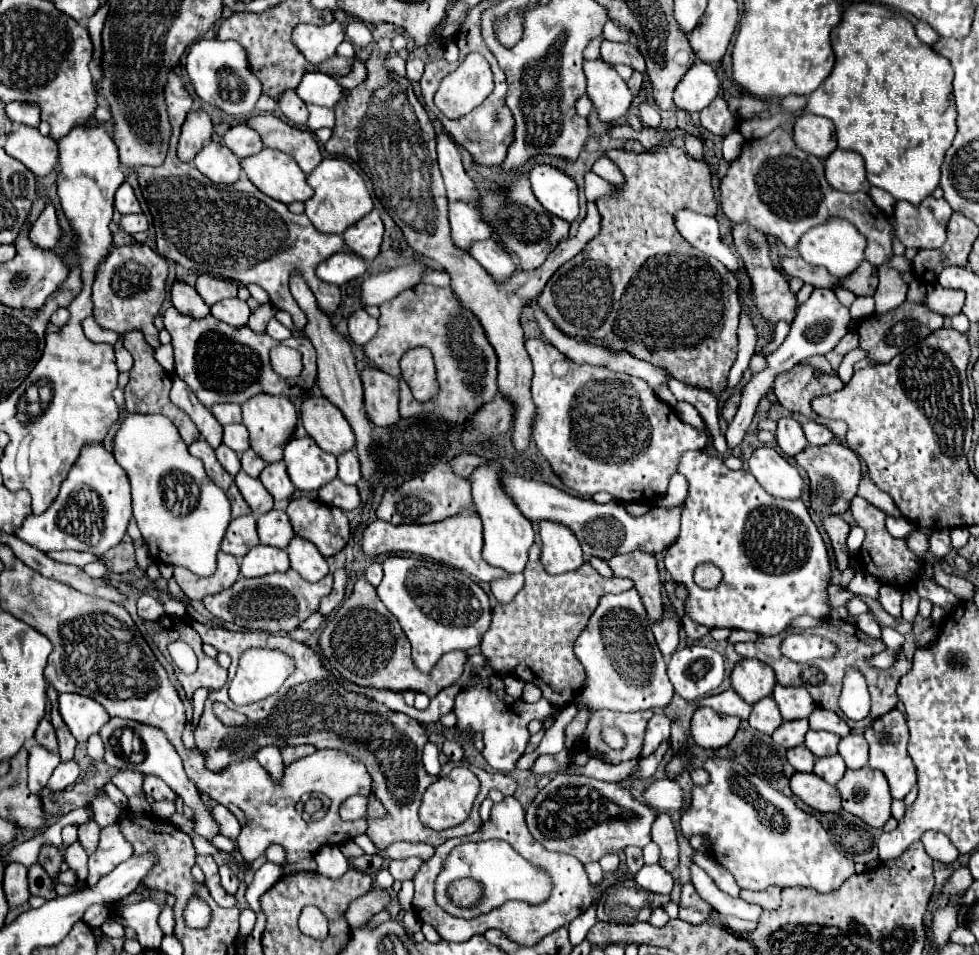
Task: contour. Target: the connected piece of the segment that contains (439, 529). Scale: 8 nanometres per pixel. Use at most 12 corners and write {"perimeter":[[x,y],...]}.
{"perimeter":[[470,511],[430,525],[364,529],[366,555],[414,553],[490,583],[510,577],[482,559]]}

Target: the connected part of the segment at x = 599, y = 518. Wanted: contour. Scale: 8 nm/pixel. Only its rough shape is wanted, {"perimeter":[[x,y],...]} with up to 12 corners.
{"perimeter":[[504,473],[534,523],[556,521],[584,555],[660,553],[680,531],[680,507],[626,513]]}

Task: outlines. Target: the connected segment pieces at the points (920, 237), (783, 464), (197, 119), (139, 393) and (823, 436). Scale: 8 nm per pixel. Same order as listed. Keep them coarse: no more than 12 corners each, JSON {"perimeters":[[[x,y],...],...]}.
{"perimeters":[[[944,199],[920,207],[898,201],[896,235],[904,247],[944,243],[952,215]],[[758,447],[748,467],[780,499],[802,495],[802,477],[776,449]],[[202,109],[188,113],[178,141],[190,163],[210,141],[212,121]],[[140,331],[124,333],[134,357],[124,387],[128,411],[166,415],[186,445],[200,439],[170,401],[172,379]],[[804,423],[810,445],[826,445],[834,439],[830,429],[816,423]]]}

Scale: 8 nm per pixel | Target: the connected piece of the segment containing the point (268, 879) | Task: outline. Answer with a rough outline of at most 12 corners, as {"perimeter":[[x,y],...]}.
{"perimeter":[[266,861],[246,889],[252,911],[260,897],[282,877],[282,865]]}

